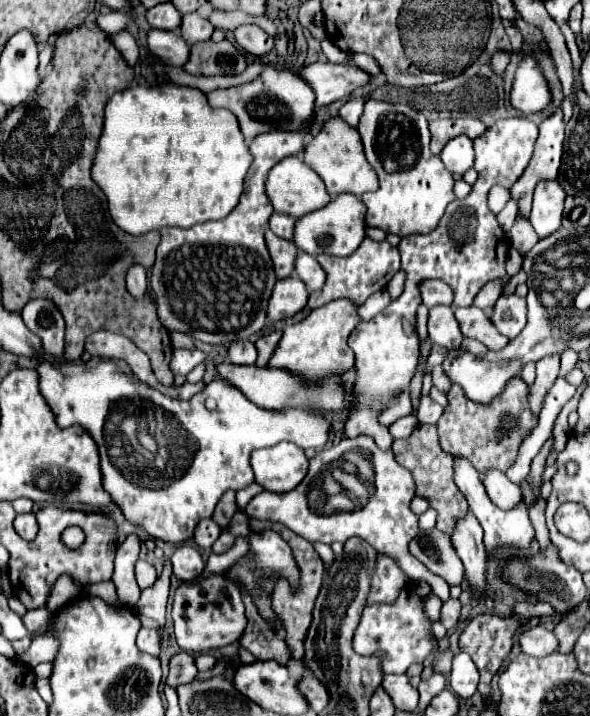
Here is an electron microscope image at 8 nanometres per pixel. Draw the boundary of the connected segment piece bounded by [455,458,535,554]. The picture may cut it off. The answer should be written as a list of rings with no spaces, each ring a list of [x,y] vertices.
[[[455,458],[455,482],[459,486],[459,490],[463,492],[463,496],[467,498],[469,502],[469,508],[473,512],[473,516],[479,520],[479,524],[483,526],[485,530],[485,536],[483,536],[483,542],[485,542],[485,548],[489,554],[493,554],[495,548],[505,548],[505,546],[513,546],[513,548],[519,548],[519,550],[529,550],[533,538],[535,538],[535,530],[533,530],[533,524],[527,516],[527,510],[525,510],[525,504],[519,504],[517,508],[509,510],[509,512],[503,512],[499,510],[487,496],[485,492],[485,486],[477,474],[477,470],[465,462],[465,458]]]

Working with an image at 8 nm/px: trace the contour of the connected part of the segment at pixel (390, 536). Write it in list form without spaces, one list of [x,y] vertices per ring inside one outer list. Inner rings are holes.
[[[357,436],[357,438],[345,438],[341,440],[339,444],[335,446],[329,446],[329,448],[323,448],[321,452],[317,452],[311,460],[309,460],[309,472],[307,472],[307,478],[303,479],[303,482],[291,490],[291,492],[285,492],[285,494],[273,494],[273,492],[267,492],[263,490],[261,494],[257,494],[245,508],[245,512],[251,516],[251,518],[257,518],[257,520],[273,520],[273,522],[279,522],[283,526],[287,526],[289,530],[293,530],[295,534],[303,536],[305,540],[309,542],[323,542],[323,544],[333,544],[333,542],[345,542],[353,536],[359,536],[363,540],[367,540],[379,554],[389,554],[389,558],[395,558],[397,564],[403,568],[405,576],[409,580],[417,580],[417,578],[423,578],[427,580],[427,584],[431,586],[431,592],[441,598],[443,602],[449,600],[449,586],[443,578],[437,578],[433,574],[429,574],[429,570],[409,554],[409,540],[417,534],[419,530],[419,522],[417,522],[417,516],[411,512],[409,504],[415,496],[415,482],[413,478],[409,476],[409,470],[405,468],[395,468],[397,460],[395,460],[395,454],[389,450],[381,450],[377,446],[377,442],[373,442],[373,438],[369,436]],[[355,448],[361,448],[361,450],[369,450],[371,452],[371,464],[375,472],[374,485],[375,494],[369,496],[367,504],[359,510],[353,510],[353,512],[335,512],[335,514],[325,514],[317,508],[315,504],[315,498],[321,494],[315,486],[315,482],[319,482],[317,486],[321,486],[325,480],[323,480],[323,470],[333,462],[333,458],[343,458],[345,452],[349,450],[355,450]]]

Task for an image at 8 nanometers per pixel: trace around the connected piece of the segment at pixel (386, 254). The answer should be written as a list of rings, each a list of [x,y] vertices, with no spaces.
[[[365,238],[361,242],[361,246],[347,258],[333,258],[329,254],[319,254],[317,260],[327,274],[327,282],[321,290],[309,294],[307,306],[311,310],[319,308],[331,300],[339,300],[339,298],[347,298],[355,306],[361,306],[377,290],[377,282],[385,282],[385,286],[387,286],[389,280],[395,276],[395,272],[401,268],[397,248],[393,248],[389,242],[373,242],[369,238]]]

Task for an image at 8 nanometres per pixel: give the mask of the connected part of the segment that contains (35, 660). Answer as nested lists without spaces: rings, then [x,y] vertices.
[[[45,634],[45,636],[39,636],[31,642],[31,648],[17,656],[21,662],[25,662],[27,666],[37,666],[41,662],[53,662],[53,658],[57,656],[57,638],[51,636],[51,634]]]

